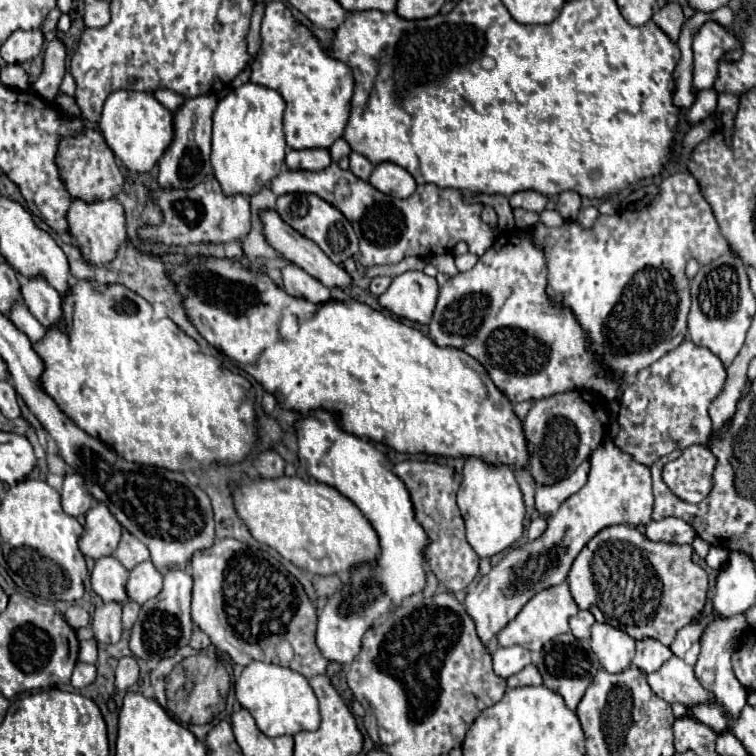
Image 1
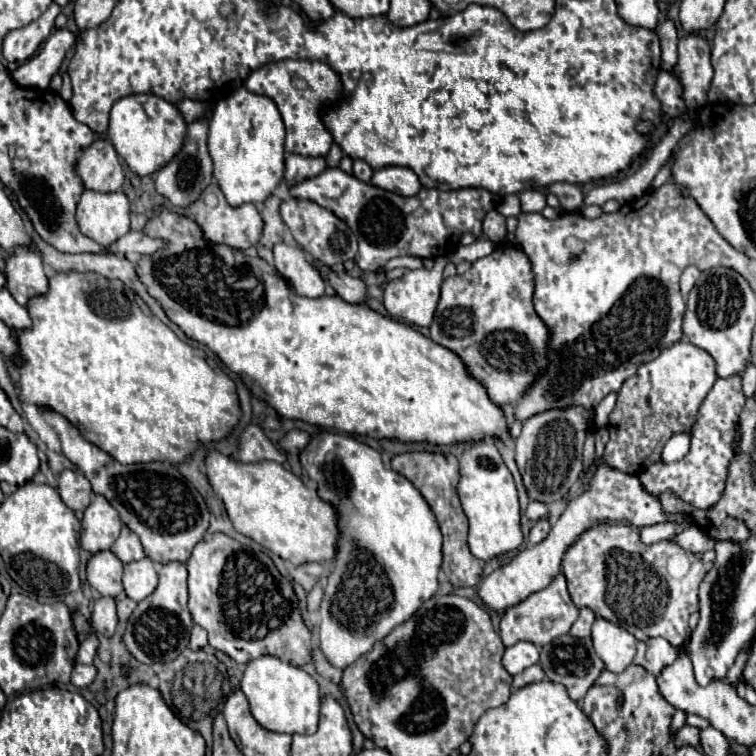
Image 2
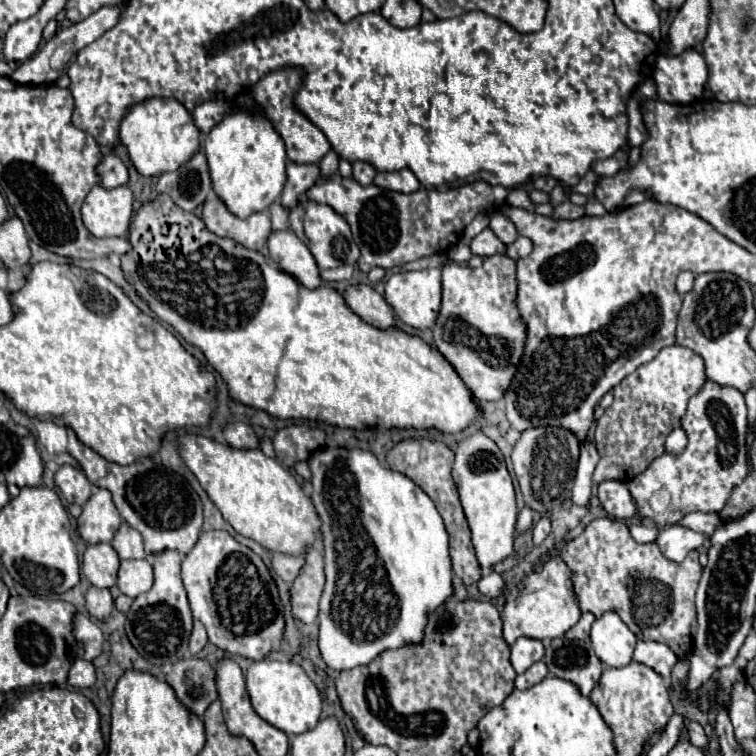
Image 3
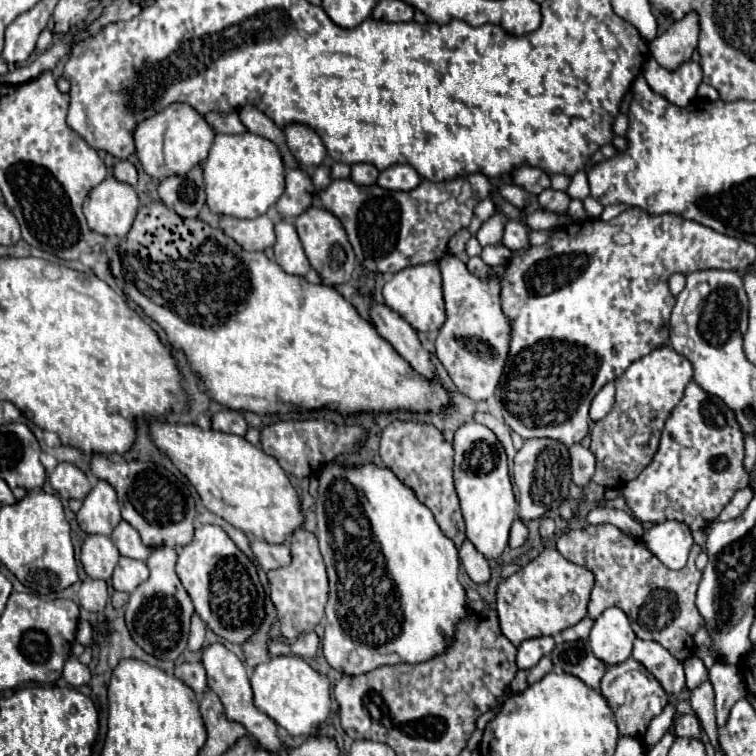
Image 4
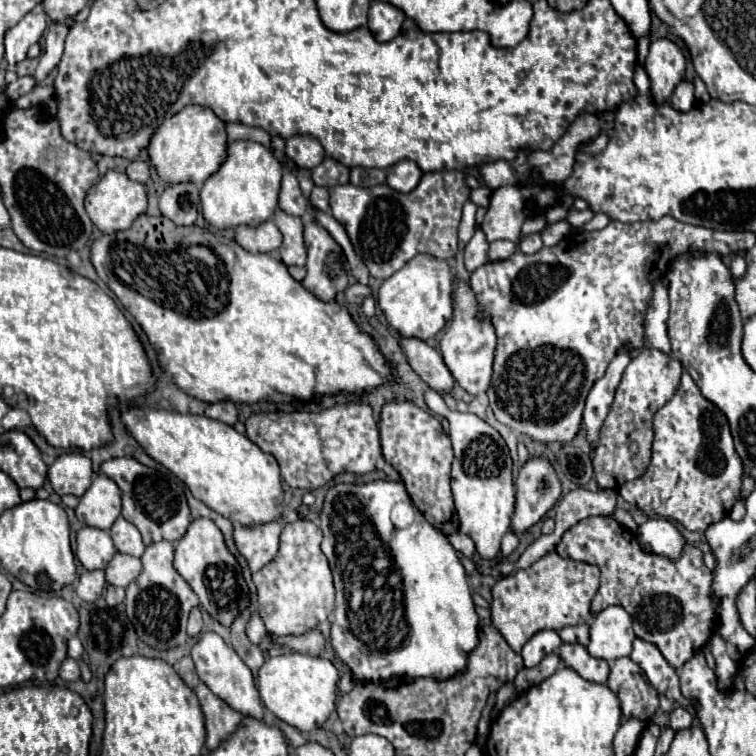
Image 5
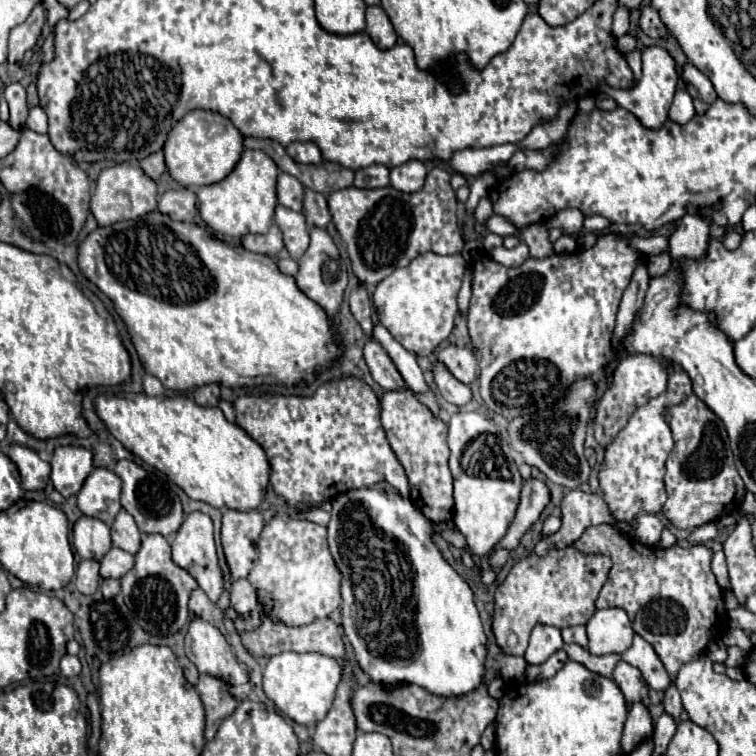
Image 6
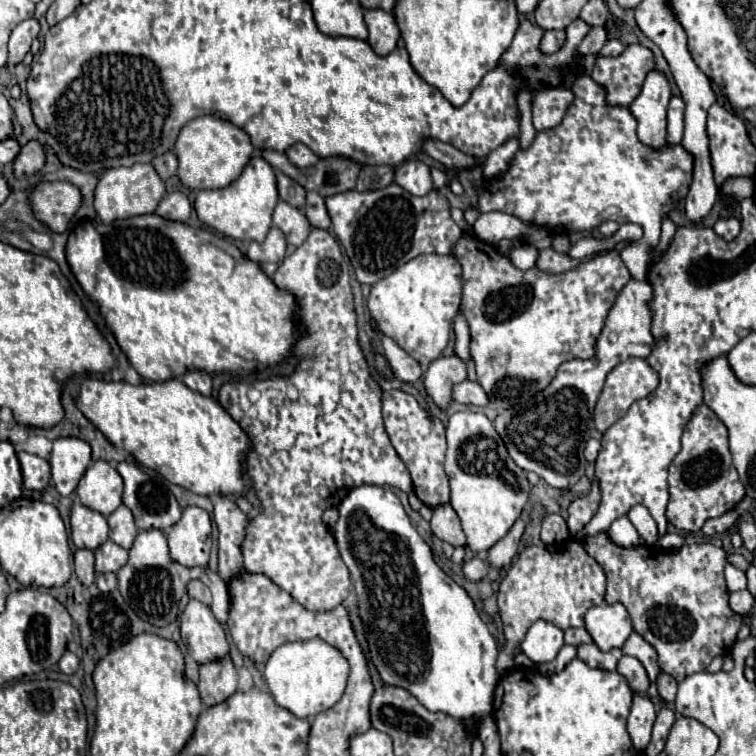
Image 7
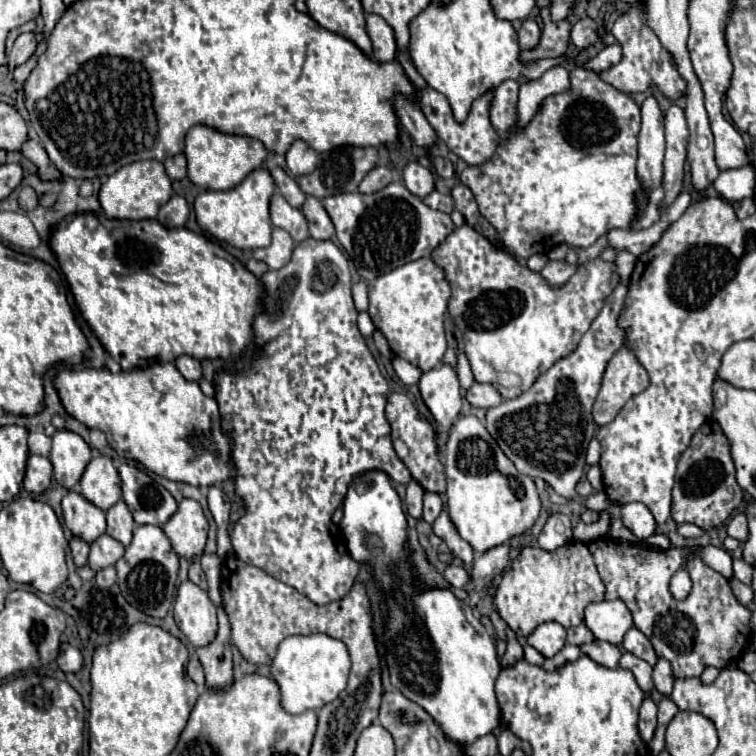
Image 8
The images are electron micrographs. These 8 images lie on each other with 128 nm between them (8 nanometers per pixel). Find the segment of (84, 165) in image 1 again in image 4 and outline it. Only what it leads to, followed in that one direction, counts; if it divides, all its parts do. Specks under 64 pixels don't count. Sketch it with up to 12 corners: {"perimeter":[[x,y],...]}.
{"perimeter":[[120,160],[114,178],[136,186],[138,170],[132,162]]}

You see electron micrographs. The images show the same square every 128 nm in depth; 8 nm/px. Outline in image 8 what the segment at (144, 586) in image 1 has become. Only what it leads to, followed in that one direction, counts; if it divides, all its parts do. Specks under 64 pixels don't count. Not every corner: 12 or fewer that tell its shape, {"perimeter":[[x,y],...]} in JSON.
{"perimeter":[[108,534],[90,544],[88,566],[114,566],[124,546]]}

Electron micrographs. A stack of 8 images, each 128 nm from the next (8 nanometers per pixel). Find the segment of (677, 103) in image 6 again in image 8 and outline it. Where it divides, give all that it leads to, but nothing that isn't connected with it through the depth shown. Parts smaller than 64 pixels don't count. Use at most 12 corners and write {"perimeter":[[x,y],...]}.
{"perimeter":[[684,110],[666,112],[664,190],[672,204],[682,188],[688,124]]}

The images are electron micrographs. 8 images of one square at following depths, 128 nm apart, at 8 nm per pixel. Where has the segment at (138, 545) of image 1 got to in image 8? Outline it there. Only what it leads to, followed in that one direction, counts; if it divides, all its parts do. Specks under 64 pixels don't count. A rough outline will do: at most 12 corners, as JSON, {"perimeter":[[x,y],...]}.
{"perimeter":[[124,500],[106,510],[106,534],[128,546],[134,524]]}

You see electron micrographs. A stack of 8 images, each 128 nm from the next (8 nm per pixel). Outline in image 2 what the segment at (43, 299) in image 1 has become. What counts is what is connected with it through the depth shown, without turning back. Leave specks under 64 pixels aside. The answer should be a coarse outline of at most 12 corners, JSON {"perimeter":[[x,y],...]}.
{"perimeter":[[28,246],[6,256],[6,290],[22,306],[48,290],[42,258]]}

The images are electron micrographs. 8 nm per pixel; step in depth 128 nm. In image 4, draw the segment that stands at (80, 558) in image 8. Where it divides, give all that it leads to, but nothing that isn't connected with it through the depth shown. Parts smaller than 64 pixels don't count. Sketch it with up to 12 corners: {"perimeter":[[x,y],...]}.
{"perimeter":[[86,578],[80,586],[80,606],[88,612],[104,610],[108,586]]}

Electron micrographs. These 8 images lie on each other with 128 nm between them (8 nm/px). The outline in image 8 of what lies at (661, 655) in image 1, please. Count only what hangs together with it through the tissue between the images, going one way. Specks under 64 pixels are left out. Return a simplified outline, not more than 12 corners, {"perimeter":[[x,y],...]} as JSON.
{"perimeter":[[636,626],[626,632],[622,648],[654,666],[650,640]]}

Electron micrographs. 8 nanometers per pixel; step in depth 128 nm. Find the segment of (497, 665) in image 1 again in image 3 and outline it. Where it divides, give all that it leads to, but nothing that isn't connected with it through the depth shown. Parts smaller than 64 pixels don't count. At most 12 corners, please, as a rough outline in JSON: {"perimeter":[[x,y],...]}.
{"perimeter":[[518,638],[512,644],[510,662],[516,674],[542,660],[540,640]]}

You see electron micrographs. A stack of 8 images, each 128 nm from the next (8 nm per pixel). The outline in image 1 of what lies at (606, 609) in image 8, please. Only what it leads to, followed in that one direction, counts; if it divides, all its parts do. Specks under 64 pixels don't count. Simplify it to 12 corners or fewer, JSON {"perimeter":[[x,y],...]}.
{"perimeter":[[610,624],[592,626],[592,650],[608,672],[634,658],[634,638]]}

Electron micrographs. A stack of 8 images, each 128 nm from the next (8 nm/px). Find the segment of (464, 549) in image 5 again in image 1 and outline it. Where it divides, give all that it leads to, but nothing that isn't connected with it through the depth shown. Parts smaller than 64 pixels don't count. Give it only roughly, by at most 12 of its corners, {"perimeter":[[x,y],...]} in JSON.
{"perimeter":[[612,440],[546,532],[466,594],[490,642],[612,524],[646,526],[650,468]]}

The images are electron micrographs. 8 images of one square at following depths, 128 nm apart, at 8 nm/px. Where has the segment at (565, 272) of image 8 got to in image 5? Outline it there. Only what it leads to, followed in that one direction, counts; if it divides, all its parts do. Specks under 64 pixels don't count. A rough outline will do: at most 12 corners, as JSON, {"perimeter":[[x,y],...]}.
{"perimeter":[[540,234],[520,240],[520,252],[534,254],[542,244]]}

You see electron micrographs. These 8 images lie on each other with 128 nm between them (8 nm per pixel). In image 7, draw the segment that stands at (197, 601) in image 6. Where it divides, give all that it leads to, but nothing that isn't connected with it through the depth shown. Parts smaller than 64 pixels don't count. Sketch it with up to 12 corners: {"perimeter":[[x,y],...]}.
{"perimeter":[[190,580],[188,596],[212,602],[210,590],[200,580]]}

